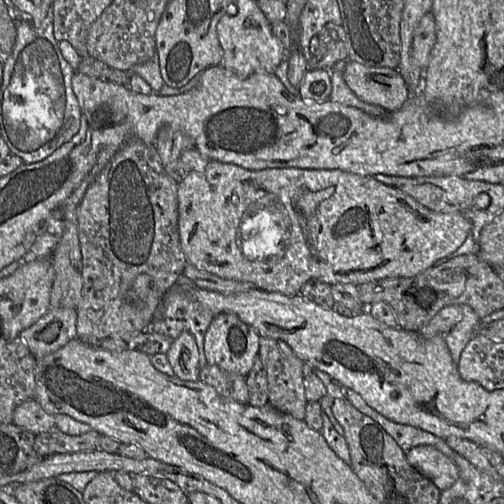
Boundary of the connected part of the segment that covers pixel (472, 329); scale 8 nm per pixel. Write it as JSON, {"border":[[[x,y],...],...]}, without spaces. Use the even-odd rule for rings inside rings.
{"border":[[[459,305],[462,309],[462,319],[444,335],[453,360],[457,363],[461,353],[474,337],[480,323],[479,316],[467,305]]]}

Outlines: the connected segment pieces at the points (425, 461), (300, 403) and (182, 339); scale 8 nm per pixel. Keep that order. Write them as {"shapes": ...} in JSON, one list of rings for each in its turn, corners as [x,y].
{"shapes":[[[[416,446],[405,455],[408,463],[430,479],[440,491],[449,488],[458,479],[459,470],[455,463],[432,446]]],[[[267,337],[260,339],[258,357],[267,374],[268,405],[282,413],[303,420],[308,404],[304,388],[304,377],[307,375],[305,362],[294,353],[286,342]]],[[[184,331],[173,339],[166,355],[175,377],[184,381],[200,380],[199,350],[190,332]]]]}

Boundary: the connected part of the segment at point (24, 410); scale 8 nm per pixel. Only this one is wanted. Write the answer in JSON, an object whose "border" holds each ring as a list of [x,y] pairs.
{"border":[[[33,398],[15,408],[12,423],[30,431],[36,436],[55,426],[54,416],[45,412]]]}

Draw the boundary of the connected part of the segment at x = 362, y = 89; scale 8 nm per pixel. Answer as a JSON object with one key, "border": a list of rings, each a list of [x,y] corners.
{"border":[[[351,60],[344,62],[342,69],[345,83],[359,99],[380,106],[389,113],[400,109],[412,96],[405,80],[397,69],[367,67]]]}

